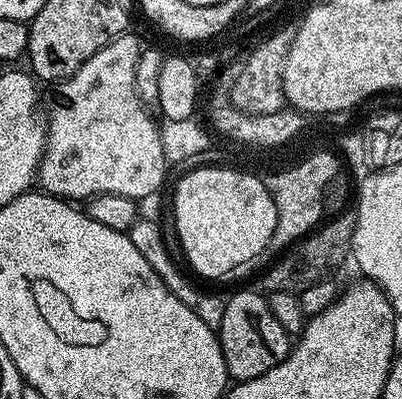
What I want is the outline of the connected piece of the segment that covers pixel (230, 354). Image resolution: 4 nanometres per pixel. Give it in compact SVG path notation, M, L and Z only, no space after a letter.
M260 291L257 292L237 292L233 297L228 297L223 310L223 322L215 330L221 342L230 381L233 382L259 378L289 357L290 334L283 330L275 314L271 314L268 299Z

